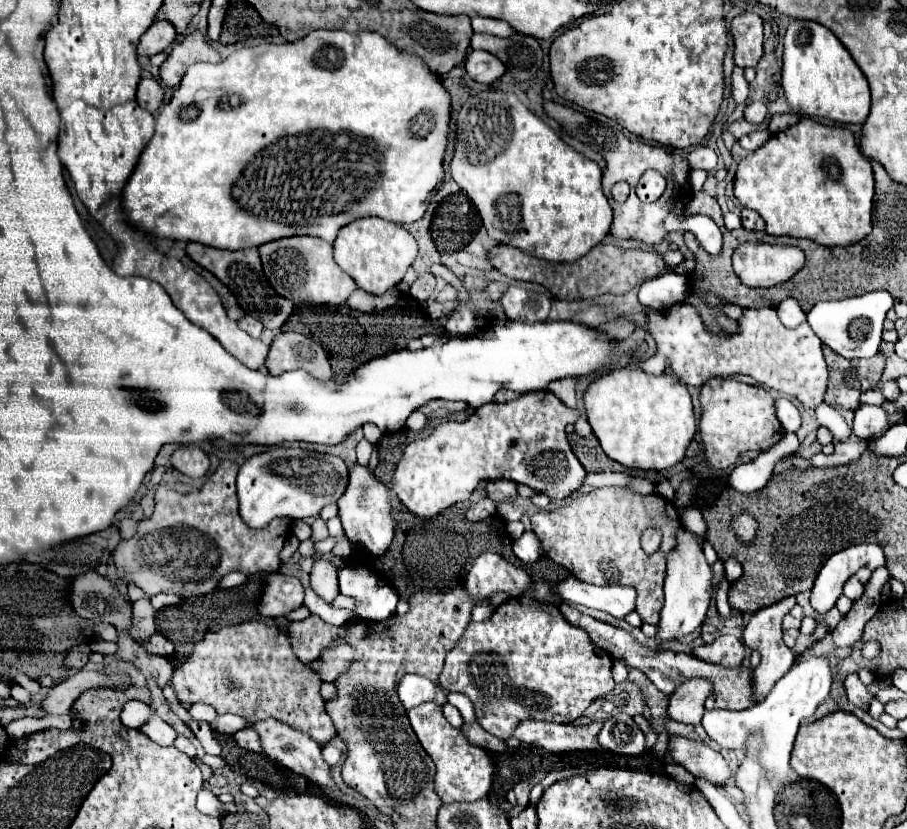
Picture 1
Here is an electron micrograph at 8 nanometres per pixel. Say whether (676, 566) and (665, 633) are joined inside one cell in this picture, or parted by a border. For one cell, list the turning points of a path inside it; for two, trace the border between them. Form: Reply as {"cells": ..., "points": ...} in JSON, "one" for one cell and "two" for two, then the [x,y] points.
{"cells":"one","points":[[681,600]]}

